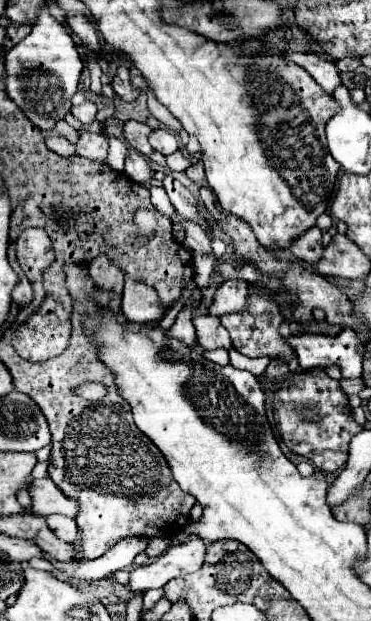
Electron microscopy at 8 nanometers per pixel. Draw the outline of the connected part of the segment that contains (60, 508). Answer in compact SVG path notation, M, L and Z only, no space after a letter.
M35 479L29 485L29 493L33 499L33 511L37 515L65 515L65 517L75 517L79 511L79 503L65 497L63 491L51 481L51 479Z

